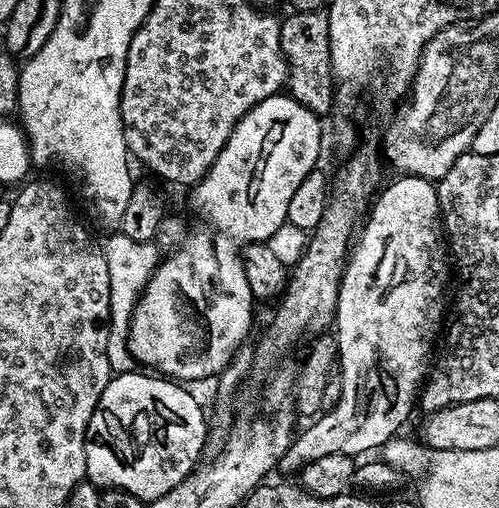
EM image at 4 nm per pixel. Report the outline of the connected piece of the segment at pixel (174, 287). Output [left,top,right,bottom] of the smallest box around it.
[128,230,254,379]

